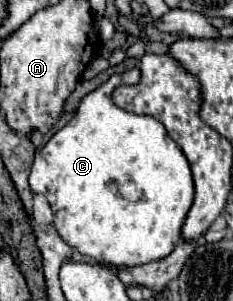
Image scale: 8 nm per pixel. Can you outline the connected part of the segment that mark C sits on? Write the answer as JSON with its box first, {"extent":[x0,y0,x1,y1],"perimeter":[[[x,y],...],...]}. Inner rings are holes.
{"extent":[30,67,194,267],"perimeter":[[[134,67],[130,71],[124,71],[122,75],[112,75],[104,85],[100,85],[96,91],[88,93],[80,101],[80,105],[76,109],[76,115],[58,133],[52,135],[52,139],[44,145],[44,149],[40,149],[36,153],[36,159],[34,159],[32,171],[30,171],[30,187],[32,187],[34,193],[44,193],[46,195],[46,199],[48,199],[52,211],[54,211],[54,227],[60,233],[60,237],[66,243],[70,243],[72,249],[80,251],[84,257],[92,257],[100,265],[108,265],[108,267],[136,267],[136,265],[146,265],[146,263],[152,263],[152,261],[162,261],[164,257],[168,257],[182,239],[182,225],[186,221],[186,215],[188,215],[188,211],[192,207],[192,199],[194,199],[194,185],[192,185],[190,165],[188,165],[184,153],[180,151],[180,147],[166,133],[164,125],[160,121],[156,121],[154,117],[124,113],[124,109],[116,107],[114,101],[106,95],[106,93],[112,93],[118,85],[132,85],[132,83],[138,83],[138,79],[140,79],[140,69]]]}

